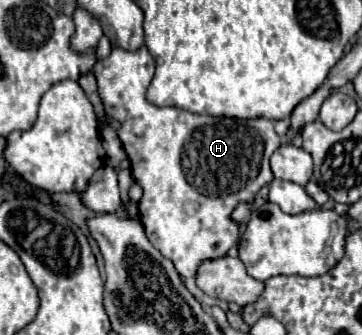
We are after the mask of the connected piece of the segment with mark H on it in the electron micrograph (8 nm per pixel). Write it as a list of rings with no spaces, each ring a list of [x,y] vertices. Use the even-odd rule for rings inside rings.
[[[118,45],[112,47],[112,53],[98,61],[94,65],[94,77],[98,81],[98,95],[104,103],[104,109],[106,109],[106,115],[112,117],[112,119],[118,119],[120,121],[120,129],[118,129],[118,137],[124,145],[124,151],[132,163],[132,177],[134,181],[144,189],[144,195],[138,203],[138,211],[140,211],[140,221],[144,223],[144,229],[146,229],[146,235],[150,239],[150,243],[164,255],[168,257],[176,271],[184,277],[196,277],[196,269],[200,269],[200,261],[214,261],[216,257],[224,257],[228,253],[228,249],[232,249],[234,245],[238,245],[240,241],[240,225],[236,225],[236,221],[232,221],[232,209],[236,209],[236,205],[240,205],[240,201],[248,201],[248,203],[254,203],[254,197],[256,193],[272,181],[272,171],[270,171],[270,155],[280,147],[280,139],[274,131],[274,123],[270,119],[228,119],[228,117],[212,117],[212,115],[196,115],[196,113],[190,113],[190,111],[182,111],[182,109],[176,109],[176,107],[156,107],[152,103],[148,103],[146,99],[146,89],[154,77],[154,59],[150,55],[150,51],[142,45],[140,49],[136,51],[128,51],[128,49],[122,49]]]

